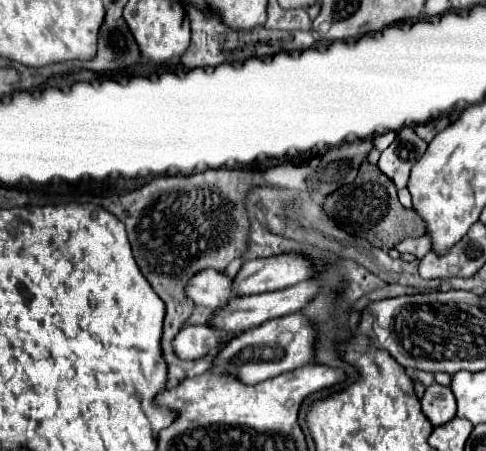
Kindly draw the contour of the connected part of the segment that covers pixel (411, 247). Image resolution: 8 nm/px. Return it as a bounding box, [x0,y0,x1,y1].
[395,235,431,259]

